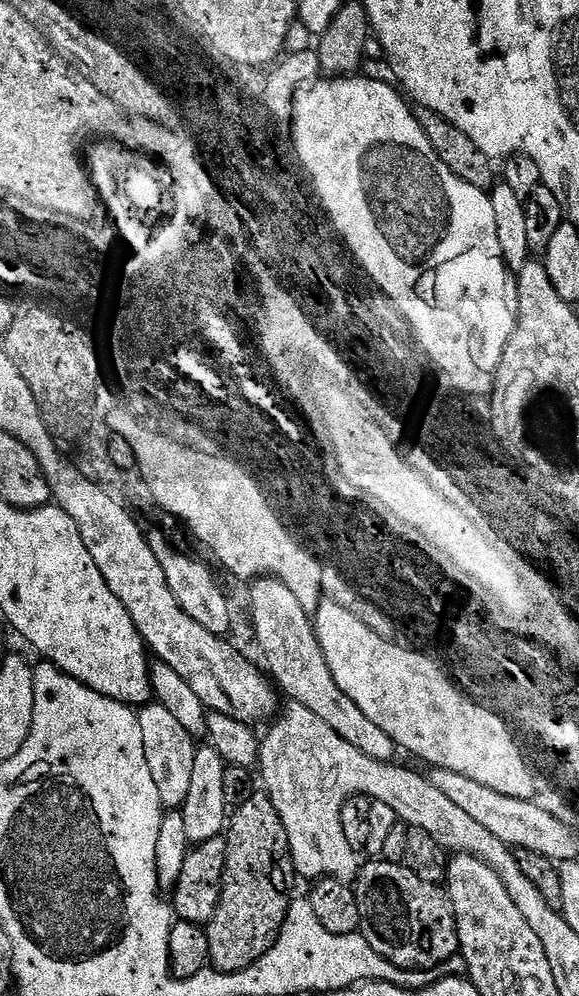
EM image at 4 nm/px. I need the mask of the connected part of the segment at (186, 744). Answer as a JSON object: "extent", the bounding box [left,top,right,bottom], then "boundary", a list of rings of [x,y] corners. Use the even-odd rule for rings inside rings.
{"extent":[139,702,197,810],"boundary":[[[149,702],[139,709],[142,726],[142,746],[146,746],[146,763],[154,777],[154,786],[158,786],[161,805],[168,810],[181,807],[190,790],[190,777],[194,770],[194,754],[197,741],[178,723],[178,718],[170,714],[166,706],[158,702]]]}

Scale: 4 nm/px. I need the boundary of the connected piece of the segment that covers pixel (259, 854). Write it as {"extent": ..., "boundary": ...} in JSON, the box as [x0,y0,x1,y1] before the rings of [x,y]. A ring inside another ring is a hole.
{"extent":[206,794,296,972],"boundary":[[[266,794],[252,795],[231,813],[226,839],[228,849],[222,894],[218,910],[214,910],[214,918],[206,925],[210,942],[208,959],[211,967],[218,972],[244,972],[274,946],[294,899],[292,880],[296,876],[296,868],[292,864],[292,855],[288,849],[286,826],[282,826],[282,818],[278,818],[278,810],[274,810],[274,802]]]}

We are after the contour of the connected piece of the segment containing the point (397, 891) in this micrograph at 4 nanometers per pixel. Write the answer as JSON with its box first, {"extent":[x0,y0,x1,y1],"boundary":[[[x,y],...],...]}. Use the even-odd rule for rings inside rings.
{"extent":[354,858,459,968],"boundary":[[[372,858],[361,867],[360,875],[354,881],[354,891],[360,911],[359,935],[364,936],[366,942],[370,942],[370,946],[382,954],[382,958],[394,962],[394,966],[439,968],[442,962],[459,953],[456,915],[448,893],[441,885],[422,882],[422,878],[418,878],[418,874],[414,874],[403,863],[391,864],[383,858]]]}

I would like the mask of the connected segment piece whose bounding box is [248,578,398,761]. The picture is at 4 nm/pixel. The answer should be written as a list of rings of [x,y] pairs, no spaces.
[[[257,578],[251,581],[250,588],[252,588],[252,593],[249,594],[248,600],[252,603],[252,628],[256,631],[256,640],[260,643],[261,650],[264,651],[264,660],[269,668],[267,671],[275,687],[283,695],[285,692],[288,700],[296,700],[302,706],[306,706],[306,710],[318,714],[318,718],[322,718],[326,726],[342,734],[346,742],[358,746],[362,754],[375,760],[391,761],[395,757],[392,755],[397,755],[398,752],[395,742],[390,738],[390,734],[386,734],[386,730],[382,730],[382,726],[370,722],[370,718],[366,718],[366,714],[362,714],[362,710],[358,710],[354,701],[340,689],[338,682],[334,682],[334,674],[330,674],[330,666],[322,654],[322,646],[316,637],[313,617],[302,606],[302,602],[298,602],[298,594],[294,594],[294,590],[286,586],[286,582],[271,578]]]

